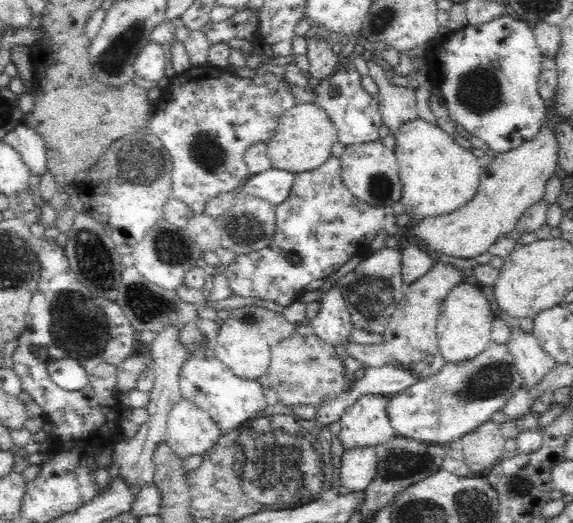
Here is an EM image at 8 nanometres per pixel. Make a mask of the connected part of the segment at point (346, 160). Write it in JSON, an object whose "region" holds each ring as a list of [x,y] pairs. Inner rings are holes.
{"region":[[[380,139],[366,144],[346,146],[340,157],[340,166],[344,184],[360,200],[374,206],[392,206],[395,201],[400,201],[402,196],[400,167],[394,149],[385,147]]]}

